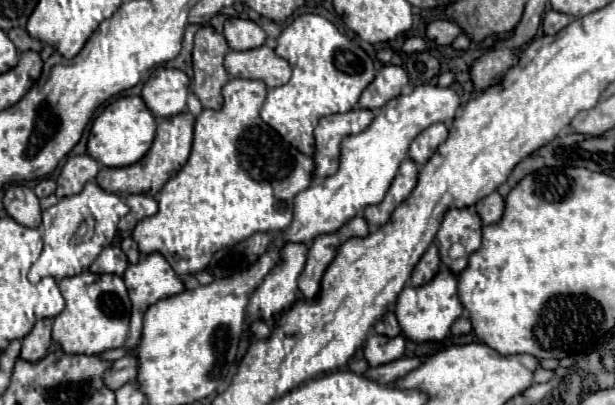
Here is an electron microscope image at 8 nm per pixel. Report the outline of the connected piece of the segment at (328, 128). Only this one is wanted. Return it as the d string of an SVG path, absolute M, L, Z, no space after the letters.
M354 108L346 114L332 114L332 116L320 118L318 126L314 128L316 170L312 170L312 176L316 180L336 174L342 138L348 134L362 132L364 128L370 126L372 118L374 118L374 112L364 108Z

